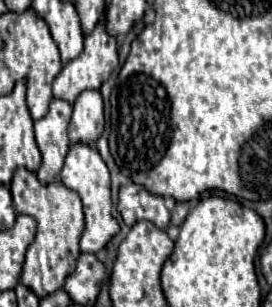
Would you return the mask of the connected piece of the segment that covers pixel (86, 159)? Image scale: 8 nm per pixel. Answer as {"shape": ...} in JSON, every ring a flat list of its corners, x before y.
{"shape":[[77,142,69,148,63,170,61,170,61,182,79,192,83,202,83,214,85,214,85,232,81,236,81,252,99,252,117,232,119,224,111,216,113,202,111,202,111,190,109,190,109,170,103,162,101,154,87,142]]}

